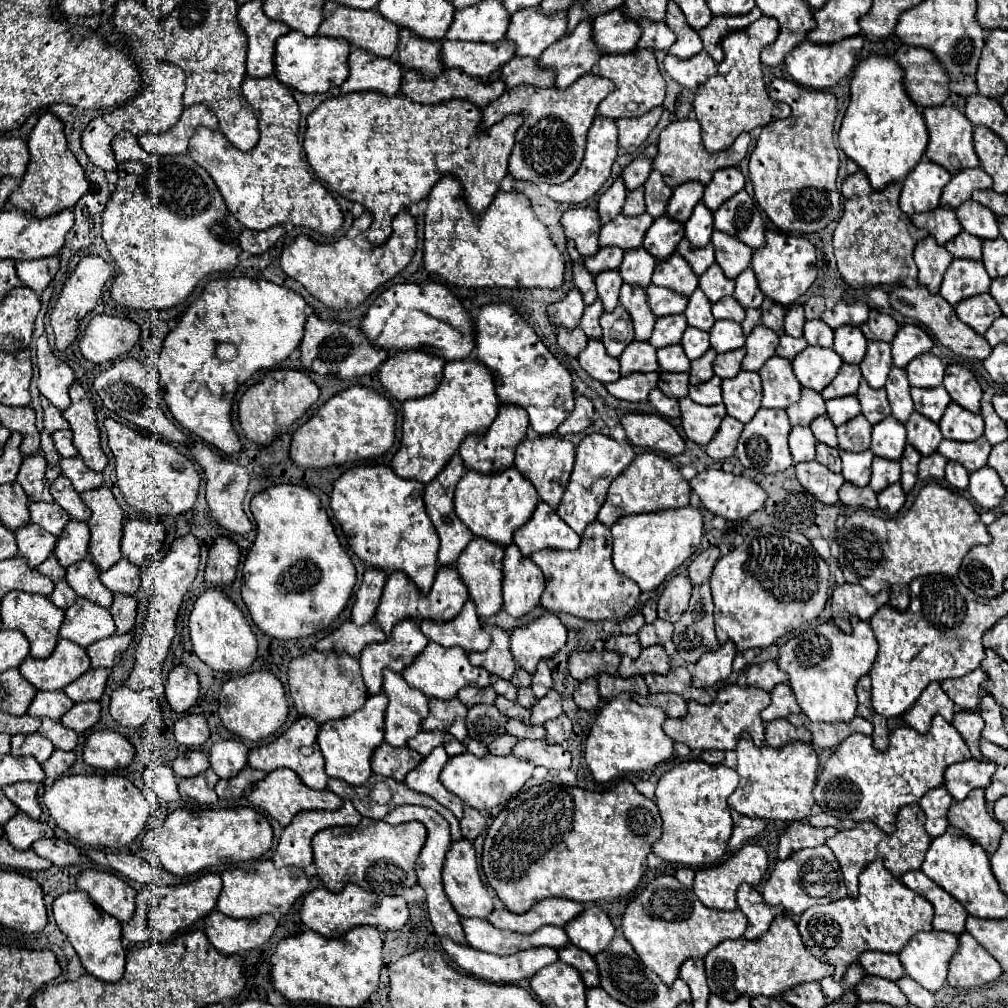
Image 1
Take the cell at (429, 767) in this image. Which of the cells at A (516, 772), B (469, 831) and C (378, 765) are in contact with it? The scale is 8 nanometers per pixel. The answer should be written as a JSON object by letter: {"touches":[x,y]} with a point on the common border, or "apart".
{"A":{"touches":[445,786]},"B":{"touches":[462,812]},"C":{"touches":[412,769]}}

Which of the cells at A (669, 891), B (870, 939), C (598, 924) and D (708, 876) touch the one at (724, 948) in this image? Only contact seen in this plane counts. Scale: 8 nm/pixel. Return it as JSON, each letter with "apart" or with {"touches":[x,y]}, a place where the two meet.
{"A":{"touches":[719,943]},"B":{"touches":[812,953]},"C":"apart","D":"apart"}

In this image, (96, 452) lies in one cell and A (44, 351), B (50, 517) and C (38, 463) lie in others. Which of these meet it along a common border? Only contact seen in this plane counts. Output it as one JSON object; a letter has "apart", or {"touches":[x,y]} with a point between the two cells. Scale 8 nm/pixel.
{"A":{"touches":[69,397]},"B":"apart","C":"apart"}

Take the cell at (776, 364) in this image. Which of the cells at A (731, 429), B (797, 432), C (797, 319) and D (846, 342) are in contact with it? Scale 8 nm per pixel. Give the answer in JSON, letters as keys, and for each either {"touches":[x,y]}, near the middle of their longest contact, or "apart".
{"A":"apart","B":"apart","C":"apart","D":"apart"}

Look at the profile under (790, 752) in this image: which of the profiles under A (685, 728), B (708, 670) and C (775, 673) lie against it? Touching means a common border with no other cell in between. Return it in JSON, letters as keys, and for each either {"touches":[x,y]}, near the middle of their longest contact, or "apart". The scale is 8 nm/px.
{"A":{"touches":[751,739]},"B":"apart","C":"apart"}

